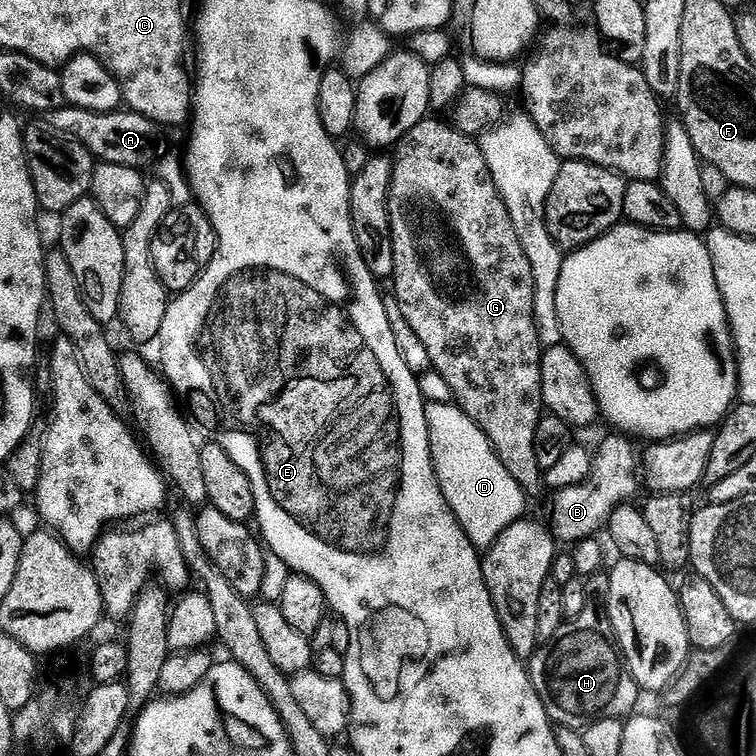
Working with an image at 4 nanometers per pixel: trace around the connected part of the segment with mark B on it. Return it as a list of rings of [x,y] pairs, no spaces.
[[[611,434],[600,444],[600,456],[592,461],[590,482],[575,484],[569,488],[559,489],[552,500],[552,526],[550,532],[561,545],[574,546],[580,540],[591,540],[597,535],[596,531],[603,529],[608,523],[610,514],[621,504],[631,501],[632,495],[638,488],[638,452],[632,449],[633,441],[622,434]]]

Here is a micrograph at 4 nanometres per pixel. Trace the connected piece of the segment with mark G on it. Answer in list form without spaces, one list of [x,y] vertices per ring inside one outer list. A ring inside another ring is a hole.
[[[425,118],[418,122],[405,136],[400,139],[399,144],[395,145],[394,155],[392,156],[392,177],[388,185],[390,194],[388,195],[388,209],[390,210],[390,226],[392,227],[392,245],[394,246],[394,285],[396,284],[396,300],[400,303],[400,316],[408,323],[408,328],[420,339],[420,344],[424,347],[424,352],[428,355],[428,360],[432,363],[432,368],[444,379],[446,387],[452,391],[451,399],[458,405],[464,413],[475,422],[486,434],[490,446],[498,454],[502,466],[510,470],[510,478],[518,482],[518,486],[524,489],[525,493],[532,494],[542,488],[542,469],[538,466],[538,457],[534,451],[534,434],[538,430],[540,417],[545,415],[546,409],[542,398],[542,370],[540,369],[540,358],[542,355],[542,345],[540,343],[540,331],[536,325],[536,314],[534,312],[534,274],[530,270],[530,258],[522,250],[522,242],[514,230],[514,222],[510,218],[510,210],[506,210],[506,202],[500,196],[500,191],[496,189],[494,178],[486,166],[486,158],[482,154],[479,143],[471,136],[463,136],[458,129],[453,128],[451,123],[440,120]],[[418,190],[424,190],[424,200],[428,200],[428,210],[430,210],[430,200],[434,200],[434,214],[438,212],[436,208],[444,210],[450,218],[448,224],[454,226],[454,236],[456,236],[456,252],[462,254],[458,260],[422,260],[422,252],[410,254],[408,258],[416,260],[398,260],[398,252],[404,252],[406,248],[414,248],[412,242],[412,230],[410,230],[410,220],[408,220],[408,202],[406,198],[414,198]]]

